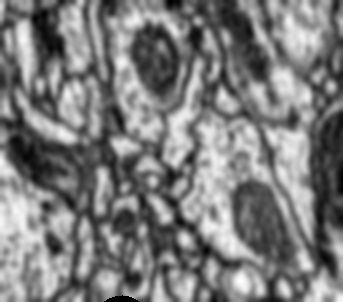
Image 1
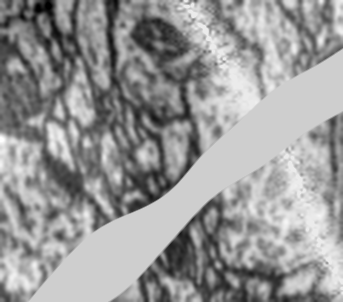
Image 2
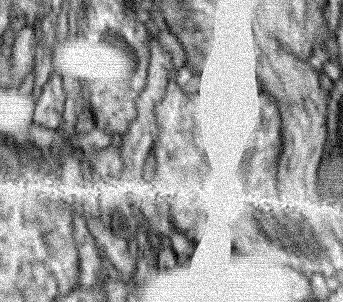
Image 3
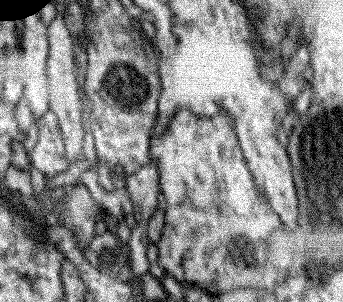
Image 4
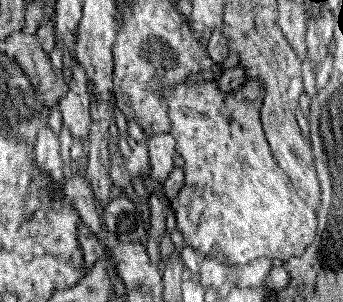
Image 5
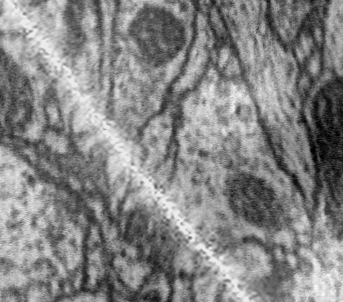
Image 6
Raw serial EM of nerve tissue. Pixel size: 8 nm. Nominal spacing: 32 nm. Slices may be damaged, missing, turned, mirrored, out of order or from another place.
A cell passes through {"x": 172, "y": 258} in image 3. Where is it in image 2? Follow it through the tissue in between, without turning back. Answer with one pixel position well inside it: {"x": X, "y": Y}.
{"x": 213, "y": 280}

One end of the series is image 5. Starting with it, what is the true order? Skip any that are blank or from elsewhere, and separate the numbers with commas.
5, 2, 4, 6, 3, 1

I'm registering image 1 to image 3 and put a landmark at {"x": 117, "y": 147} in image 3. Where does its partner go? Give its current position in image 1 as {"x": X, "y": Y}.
{"x": 151, "y": 154}

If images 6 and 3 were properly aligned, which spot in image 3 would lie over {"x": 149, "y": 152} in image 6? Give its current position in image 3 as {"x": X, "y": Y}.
{"x": 124, "y": 168}

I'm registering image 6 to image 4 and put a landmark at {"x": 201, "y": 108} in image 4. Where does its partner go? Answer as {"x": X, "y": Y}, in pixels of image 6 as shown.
{"x": 227, "y": 62}

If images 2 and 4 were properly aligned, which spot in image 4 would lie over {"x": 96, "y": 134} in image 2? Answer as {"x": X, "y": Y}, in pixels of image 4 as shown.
{"x": 66, "y": 184}

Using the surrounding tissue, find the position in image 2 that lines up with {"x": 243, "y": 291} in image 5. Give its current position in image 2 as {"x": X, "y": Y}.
{"x": 291, "y": 301}

